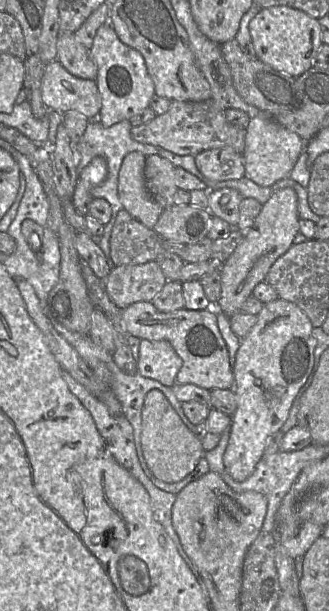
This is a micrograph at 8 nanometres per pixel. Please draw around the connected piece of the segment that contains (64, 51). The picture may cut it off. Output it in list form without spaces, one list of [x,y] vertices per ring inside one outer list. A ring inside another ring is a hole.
[[[60,29],[57,40],[57,59],[72,75],[96,80],[98,68],[89,54],[89,50],[80,43],[74,33]]]

